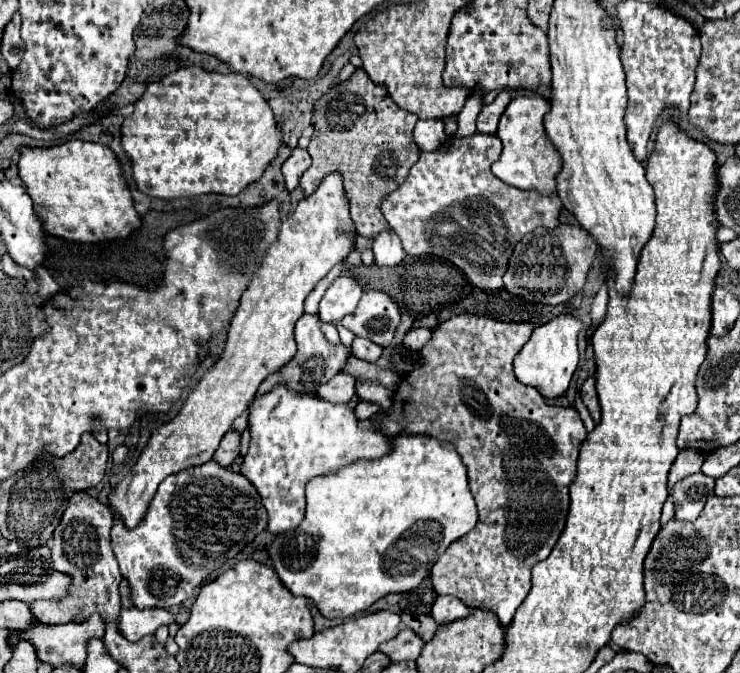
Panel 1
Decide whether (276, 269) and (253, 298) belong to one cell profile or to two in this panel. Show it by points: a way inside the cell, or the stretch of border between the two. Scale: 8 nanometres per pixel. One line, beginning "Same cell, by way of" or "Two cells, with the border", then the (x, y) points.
Same cell, by way of (264, 282)

